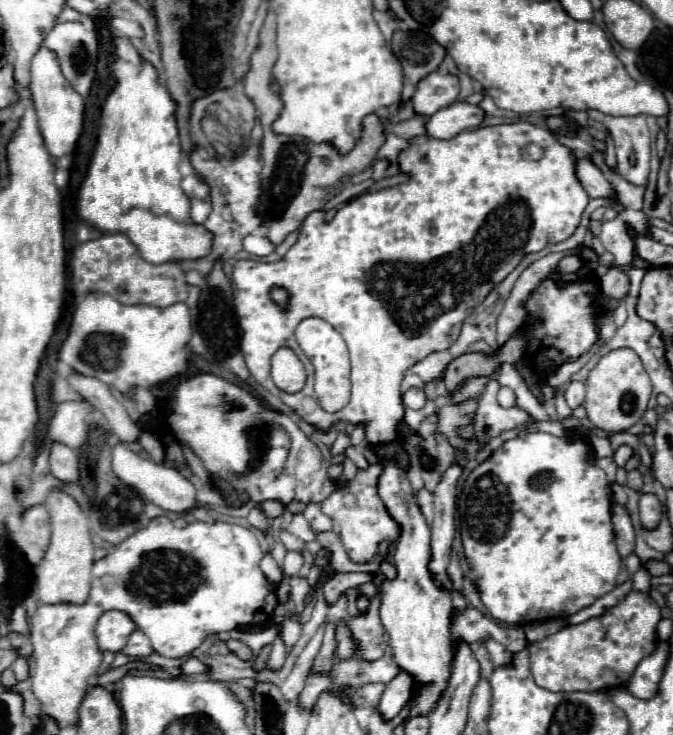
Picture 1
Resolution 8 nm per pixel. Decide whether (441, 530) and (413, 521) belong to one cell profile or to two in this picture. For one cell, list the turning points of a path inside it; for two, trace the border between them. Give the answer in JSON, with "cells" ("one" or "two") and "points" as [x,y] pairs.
{"cells":"two","points":[[431,525],[432,559],[430,560],[429,567],[438,586],[446,587],[451,591]]}

